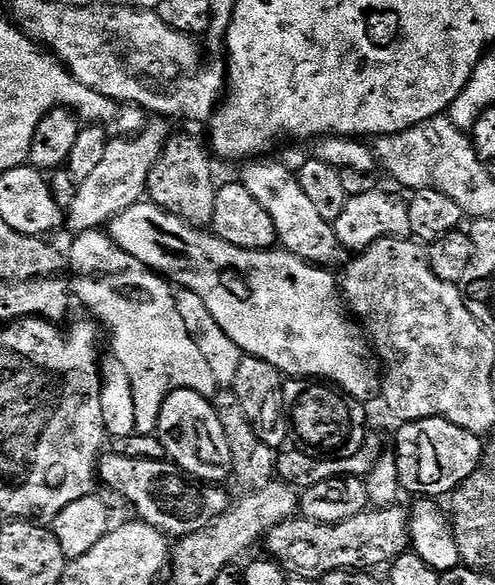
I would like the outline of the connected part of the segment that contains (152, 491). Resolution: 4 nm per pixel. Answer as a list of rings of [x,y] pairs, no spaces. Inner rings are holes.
[[[104,455],[97,465],[98,477],[111,488],[116,488],[133,507],[136,508],[138,519],[151,524],[160,532],[171,538],[182,538],[197,530],[205,530],[214,520],[226,514],[233,504],[227,497],[225,487],[214,483],[196,482],[188,478],[175,463],[162,460],[142,460],[139,456],[107,456]]]

